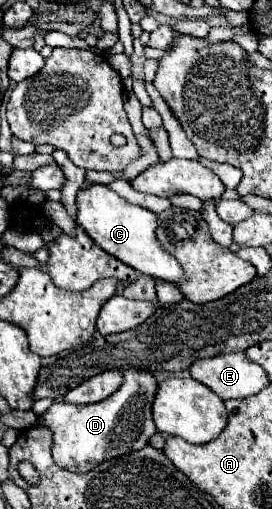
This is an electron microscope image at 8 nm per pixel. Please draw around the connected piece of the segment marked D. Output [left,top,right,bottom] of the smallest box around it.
[38,371,156,473]

